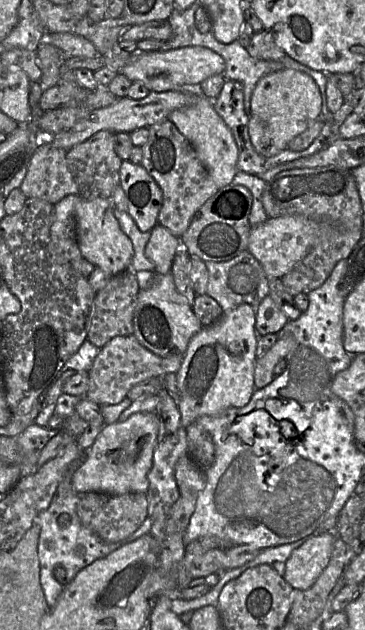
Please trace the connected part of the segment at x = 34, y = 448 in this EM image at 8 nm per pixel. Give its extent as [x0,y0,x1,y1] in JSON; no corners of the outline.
[16,424,59,477]

